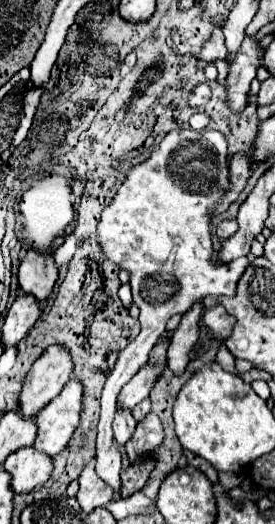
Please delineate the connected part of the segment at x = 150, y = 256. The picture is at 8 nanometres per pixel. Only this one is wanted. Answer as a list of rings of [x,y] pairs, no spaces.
[[[217,129],[169,131],[143,163],[127,171],[117,195],[101,213],[97,227],[101,253],[105,259],[117,263],[119,269],[129,271],[133,301],[141,309],[141,333],[121,351],[101,395],[97,473],[115,491],[121,487],[121,453],[115,447],[111,425],[121,387],[147,363],[151,347],[165,333],[165,325],[173,315],[185,313],[195,301],[207,295],[235,295],[239,275],[243,275],[243,267],[249,263],[249,257],[219,263],[211,251],[213,207],[221,203],[231,185],[229,159],[227,139]]]

